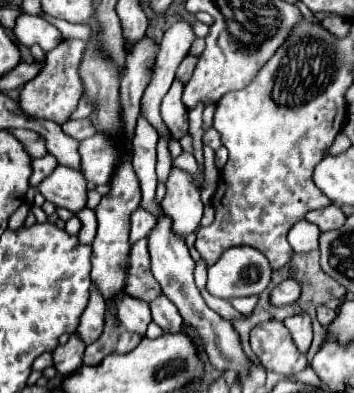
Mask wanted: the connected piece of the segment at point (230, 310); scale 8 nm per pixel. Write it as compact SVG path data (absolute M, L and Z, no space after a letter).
M206 289L201 291L201 295L208 307L214 310L225 320L231 322L232 320L242 317L242 315L236 311L236 309L227 300L212 296Z

